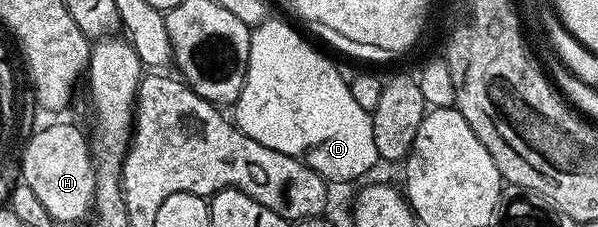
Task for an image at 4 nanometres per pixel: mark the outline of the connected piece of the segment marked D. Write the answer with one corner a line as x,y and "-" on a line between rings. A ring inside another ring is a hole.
268,17
264,22
253,26
251,32
252,40
250,41
250,57
248,58
248,68
246,69
246,85
242,85
242,93
234,105
234,111
236,111
234,122
240,131
246,133
246,137
254,137
254,141
258,141
258,145
266,145
266,149
278,149
278,153
286,153
302,160
306,165
310,165
310,169
314,169
319,175
323,175
329,181
356,179
359,175
366,174
375,163
378,163
380,155
378,149
375,148
371,114
366,109
362,109
362,105
358,105
358,101
354,101
354,96
348,88
349,80
346,75
344,79
343,73
322,52
315,51
290,24
283,23
280,19

